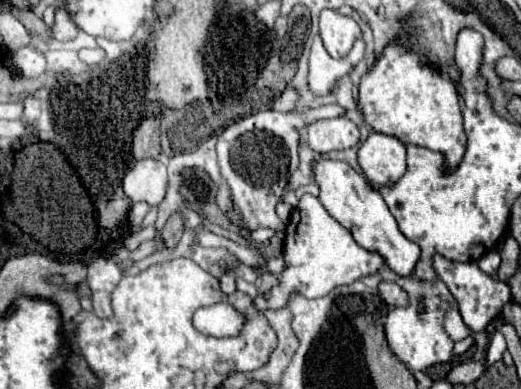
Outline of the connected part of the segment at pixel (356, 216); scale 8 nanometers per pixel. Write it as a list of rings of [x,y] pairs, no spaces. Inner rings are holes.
[[[319,156],[313,162],[313,176],[315,176],[315,182],[319,186],[321,204],[327,208],[327,212],[339,224],[343,224],[353,234],[357,244],[361,244],[365,250],[379,252],[393,272],[397,272],[401,276],[411,276],[411,272],[413,272],[413,268],[421,256],[421,250],[415,242],[407,240],[401,234],[401,230],[399,230],[393,214],[389,212],[385,200],[367,182],[367,178],[363,174],[355,172],[347,162],[329,160],[323,156]]]

